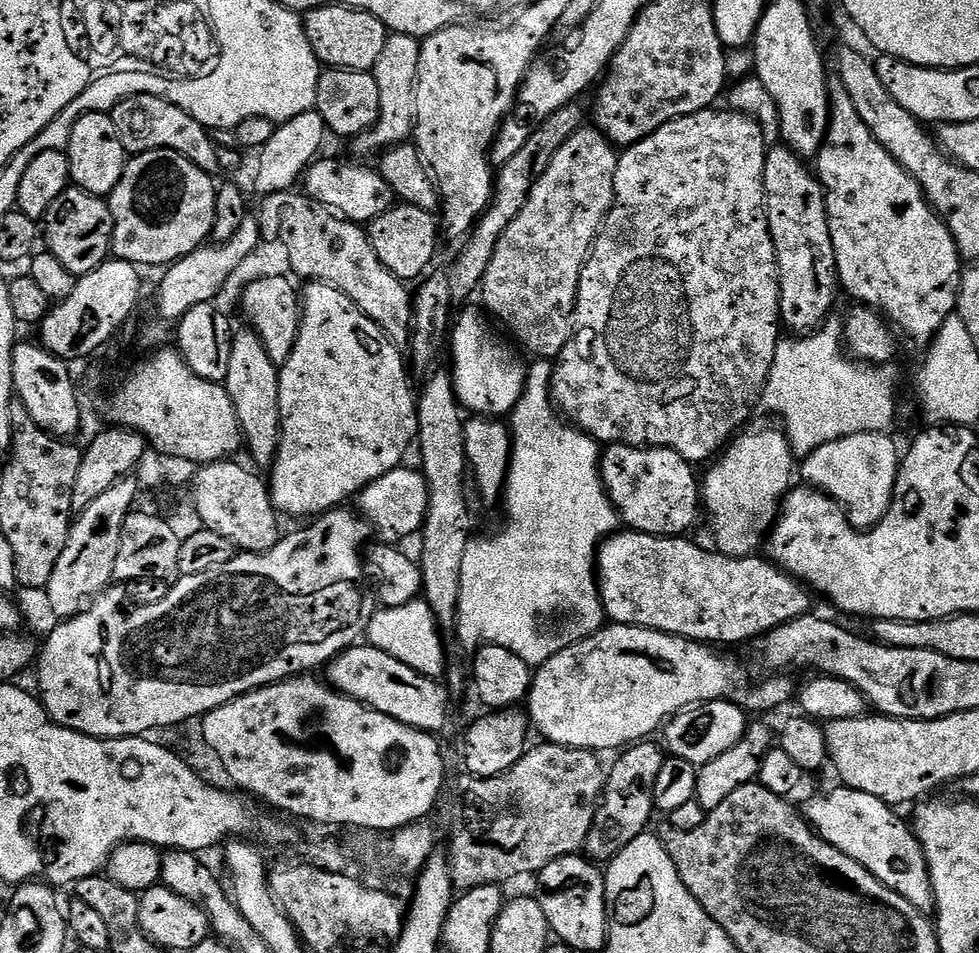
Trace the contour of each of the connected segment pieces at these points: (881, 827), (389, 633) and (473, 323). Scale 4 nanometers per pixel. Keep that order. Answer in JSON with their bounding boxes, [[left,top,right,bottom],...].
[[802,786,934,914],[366,598,446,677],[450,311,526,418]]

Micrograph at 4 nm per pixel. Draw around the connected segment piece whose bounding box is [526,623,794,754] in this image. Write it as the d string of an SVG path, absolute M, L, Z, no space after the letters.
M609 623L607 626L595 632L592 636L586 636L582 640L578 640L568 645L561 647L559 652L556 652L548 659L545 664L541 664L539 668L535 669L532 678L532 687L528 690L528 698L526 701L526 715L530 721L531 727L536 728L541 732L543 739L549 744L557 744L558 746L566 746L567 748L581 748L587 752L595 752L597 754L605 754L611 748L615 750L624 750L629 746L644 742L649 739L651 732L659 733L661 729L667 725L668 721L673 716L684 712L688 708L695 708L698 704L709 704L715 700L730 700L734 704L739 704L741 708L747 710L749 713L755 712L772 712L775 708L780 708L788 699L793 699L794 688L792 692L791 675L788 674L772 674L769 680L764 680L761 684L748 684L748 672L735 660L732 656L723 656L723 651L717 650L715 647L709 646L698 640L687 640L681 636L671 636L669 632L659 632L653 628L636 628L632 624L613 624Z

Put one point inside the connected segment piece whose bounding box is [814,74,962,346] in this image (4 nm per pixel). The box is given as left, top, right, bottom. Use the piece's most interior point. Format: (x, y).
(894, 252)

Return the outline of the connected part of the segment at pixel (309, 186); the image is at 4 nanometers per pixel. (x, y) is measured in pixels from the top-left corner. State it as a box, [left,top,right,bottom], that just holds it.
[302,159,397,226]

